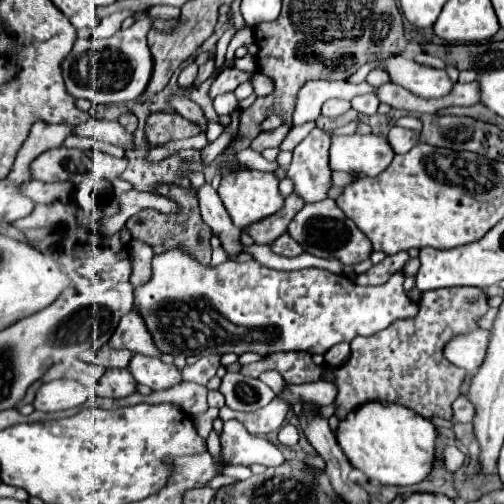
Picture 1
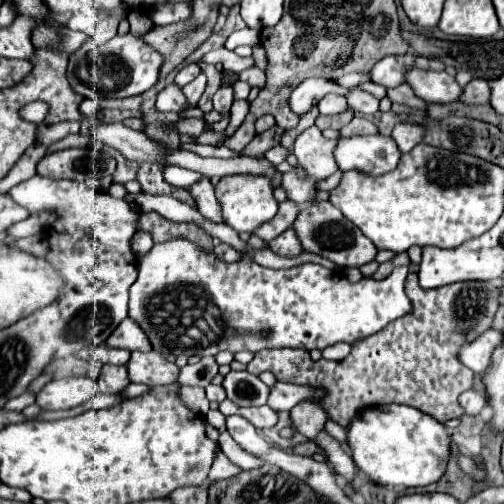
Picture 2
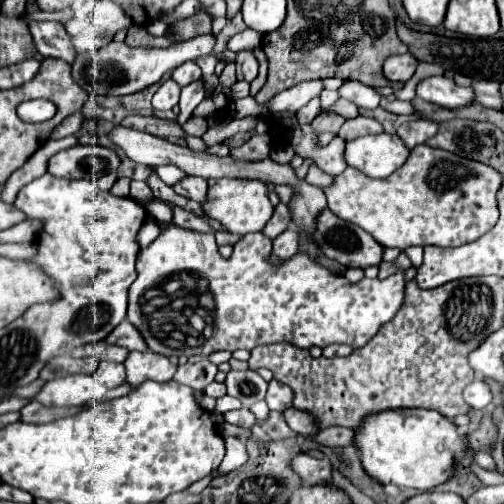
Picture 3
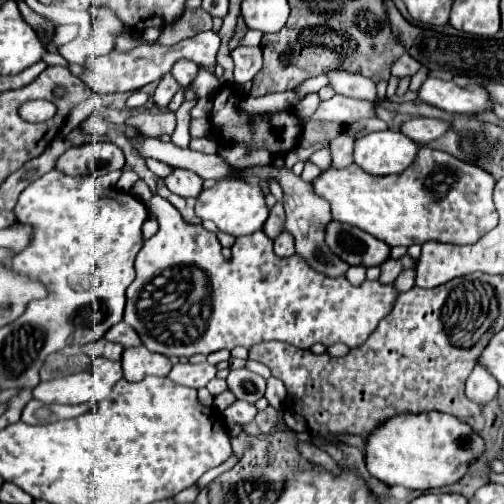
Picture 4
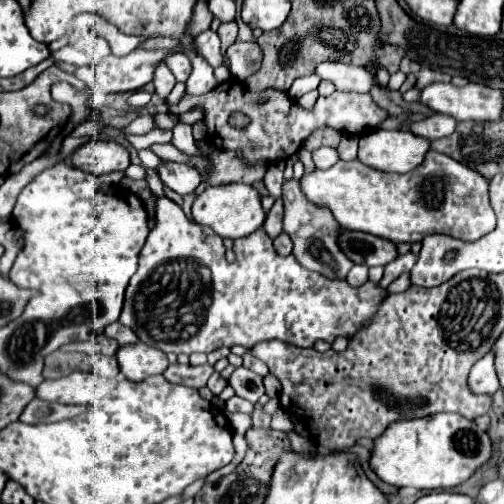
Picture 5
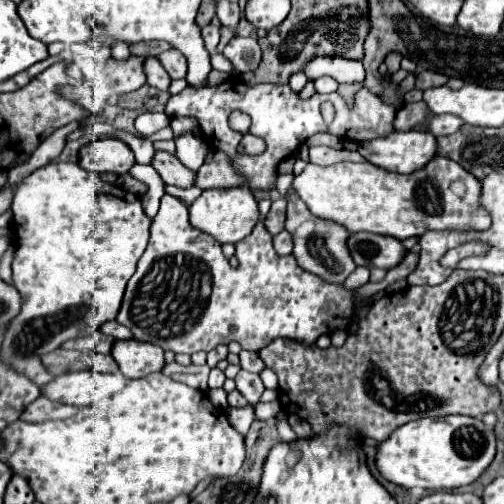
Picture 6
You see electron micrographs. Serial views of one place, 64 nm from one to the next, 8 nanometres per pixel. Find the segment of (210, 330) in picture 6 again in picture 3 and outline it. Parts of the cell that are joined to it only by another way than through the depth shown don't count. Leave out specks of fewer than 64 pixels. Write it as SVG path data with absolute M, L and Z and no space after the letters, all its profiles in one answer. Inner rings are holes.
M152 200L146 210L150 214L154 214L162 224L166 224L164 232L160 232L160 236L144 250L140 250L138 254L138 260L136 260L136 272L138 272L138 278L134 280L134 284L130 286L130 294L128 294L128 320L140 330L140 334L144 336L148 348L152 352L158 352L162 356L196 356L196 354L204 354L204 356L210 356L212 352L218 352L218 350L240 350L240 348L246 348L246 350L252 350L256 346L264 346L264 344L276 344L276 342L288 342L296 348L312 348L312 346L318 346L318 348L326 348L330 344L348 344L352 348L360 348L364 346L378 330L382 324L386 324L388 320L392 320L396 316L396 312L402 308L404 304L404 272L396 272L384 280L380 278L362 278L360 282L352 284L348 282L348 278L344 278L342 274L334 274L334 272L328 272L328 268L324 268L322 264L316 264L314 260L310 260L306 254L296 254L294 258L286 260L282 266L274 266L270 262L266 262L266 256L272 252L272 240L266 238L262 232L254 232L246 234L241 237L240 242L237 242L233 246L233 252L228 260L224 260L220 254L218 254L218 246L216 246L216 240L212 234L202 234L202 232L194 232L194 230L186 230L186 228L180 228L172 222L172 210L160 202L160 200Z

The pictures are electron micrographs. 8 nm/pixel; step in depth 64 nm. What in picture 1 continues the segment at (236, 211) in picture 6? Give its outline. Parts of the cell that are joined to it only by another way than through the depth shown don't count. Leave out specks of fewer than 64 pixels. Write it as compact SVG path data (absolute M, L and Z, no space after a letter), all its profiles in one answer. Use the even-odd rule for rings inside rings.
M236 170L222 176L218 196L222 198L228 214L232 216L232 222L238 228L246 228L252 222L258 222L274 212L278 212L284 204L284 196L278 190L278 178L274 172L260 172L260 170Z

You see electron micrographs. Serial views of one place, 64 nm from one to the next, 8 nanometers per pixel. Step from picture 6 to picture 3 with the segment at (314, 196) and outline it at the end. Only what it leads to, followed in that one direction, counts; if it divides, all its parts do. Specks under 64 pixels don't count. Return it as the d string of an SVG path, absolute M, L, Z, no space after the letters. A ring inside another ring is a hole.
M420 144L412 148L404 166L400 166L388 178L370 178L356 168L346 168L336 176L334 184L324 190L330 210L346 222L352 222L366 230L376 242L384 248L406 250L408 246L462 246L484 236L498 222L498 200L496 192L500 190L502 176L494 168L480 164L476 160L460 158L452 152Z

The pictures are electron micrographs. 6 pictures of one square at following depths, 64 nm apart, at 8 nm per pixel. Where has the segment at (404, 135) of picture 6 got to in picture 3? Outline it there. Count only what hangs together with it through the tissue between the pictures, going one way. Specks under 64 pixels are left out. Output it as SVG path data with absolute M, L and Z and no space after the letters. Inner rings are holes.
M376 134L360 136L346 142L344 160L348 166L358 168L366 176L386 178L396 172L408 158L410 150L402 144L396 134Z

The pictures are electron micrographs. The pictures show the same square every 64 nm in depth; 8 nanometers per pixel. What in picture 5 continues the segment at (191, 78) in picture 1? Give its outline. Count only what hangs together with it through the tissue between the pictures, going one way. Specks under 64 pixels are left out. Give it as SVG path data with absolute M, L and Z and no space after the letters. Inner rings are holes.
M174 52L166 58L166 66L172 70L172 74L176 76L178 82L186 82L192 70L192 64L188 60L188 56L184 56L182 52Z

